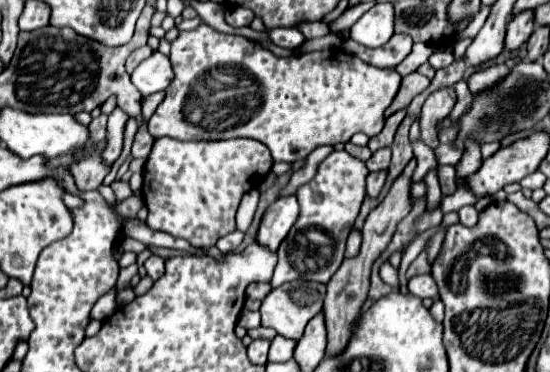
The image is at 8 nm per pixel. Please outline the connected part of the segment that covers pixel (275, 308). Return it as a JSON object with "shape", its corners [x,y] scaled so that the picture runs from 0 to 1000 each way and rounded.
{"shape":[[[529,755],[515,761],[504,777],[493,777],[493,788],[475,815],[475,874],[500,884],[515,906],[544,911],[551,901],[551,884],[565,852],[573,852],[587,831],[591,804],[591,766],[569,761],[569,755]]]}

